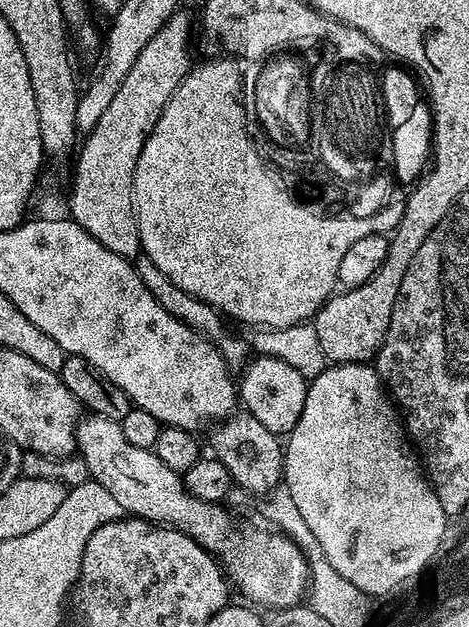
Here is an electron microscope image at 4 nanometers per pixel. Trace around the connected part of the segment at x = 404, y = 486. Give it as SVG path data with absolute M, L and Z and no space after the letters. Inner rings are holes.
M361 362L331 364L315 378L310 379L305 396L304 411L301 412L301 418L297 420L296 426L285 438L283 482L289 496L293 496L293 504L297 504L297 512L301 512L305 524L309 524L309 530L313 532L313 536L317 536L317 544L322 548L329 564L333 564L333 568L337 568L337 572L341 576L345 576L345 580L349 580L349 584L357 584L357 588L361 588L369 596L387 594L390 590L397 589L402 582L409 581L410 578L418 579L423 574L419 566L425 568L427 558L431 558L431 550L435 550L435 542L439 542L439 534L443 534L449 524L449 516L441 508L441 500L435 495L435 488L431 485L416 451L405 433L400 411L389 397L378 370L371 364Z

